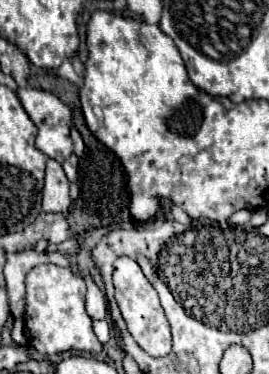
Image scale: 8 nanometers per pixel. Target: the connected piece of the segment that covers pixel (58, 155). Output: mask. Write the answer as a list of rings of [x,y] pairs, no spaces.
[[[34,87],[18,89],[16,95],[38,129],[36,149],[40,149],[46,157],[64,163],[74,151],[70,137],[72,127],[70,107],[64,105],[56,95]]]

